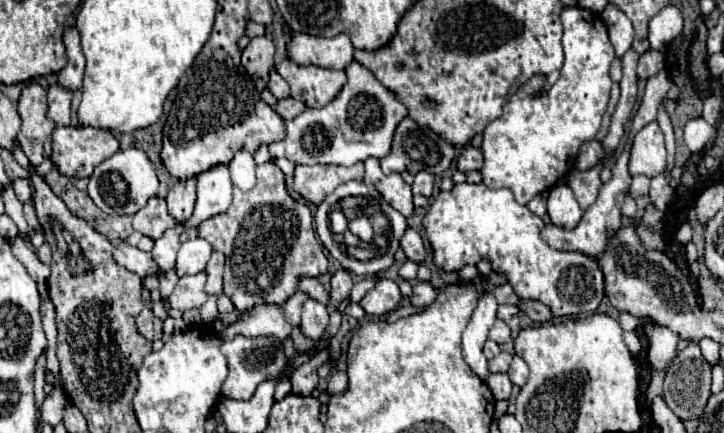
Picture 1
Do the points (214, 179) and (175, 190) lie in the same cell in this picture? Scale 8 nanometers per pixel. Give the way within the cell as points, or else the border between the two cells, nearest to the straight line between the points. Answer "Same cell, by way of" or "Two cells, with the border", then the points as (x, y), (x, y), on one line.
Two cells, with the border (183, 225), (184, 223), (186, 223), (186, 221), (190, 220), (190, 217), (193, 215), (195, 209), (195, 202), (197, 199), (196, 178)

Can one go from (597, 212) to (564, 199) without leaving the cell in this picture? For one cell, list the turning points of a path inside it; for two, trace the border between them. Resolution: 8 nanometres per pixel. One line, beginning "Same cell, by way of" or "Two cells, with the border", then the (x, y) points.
Two cells, with the border (552, 223), (562, 227), (562, 229), (572, 230), (582, 219), (583, 212)

